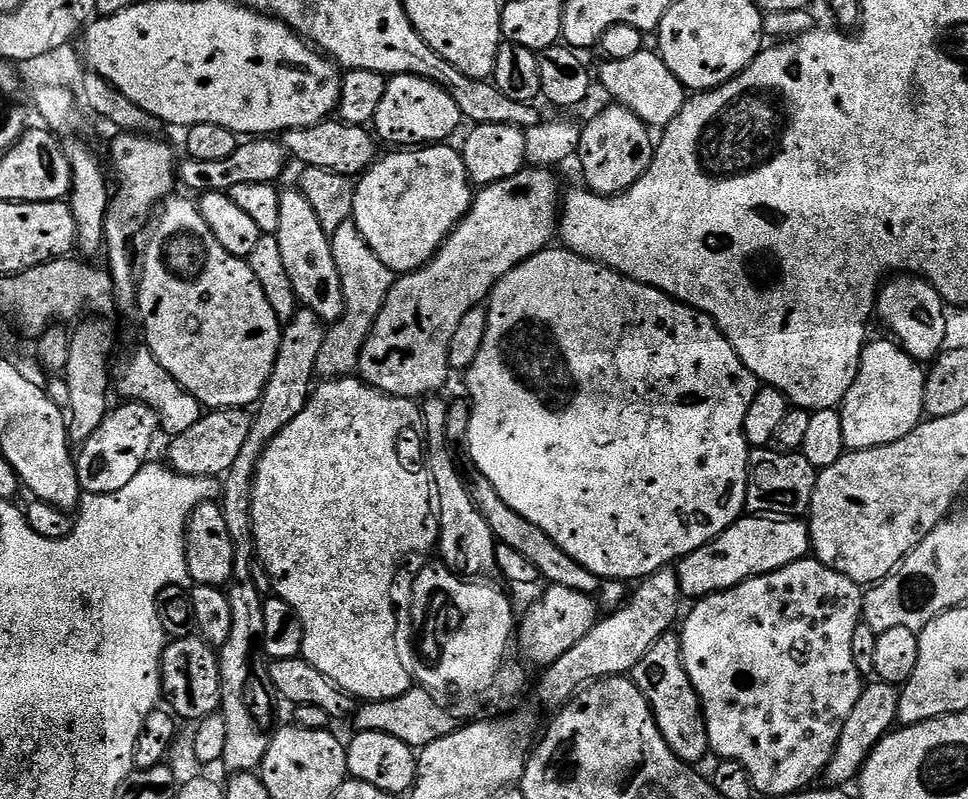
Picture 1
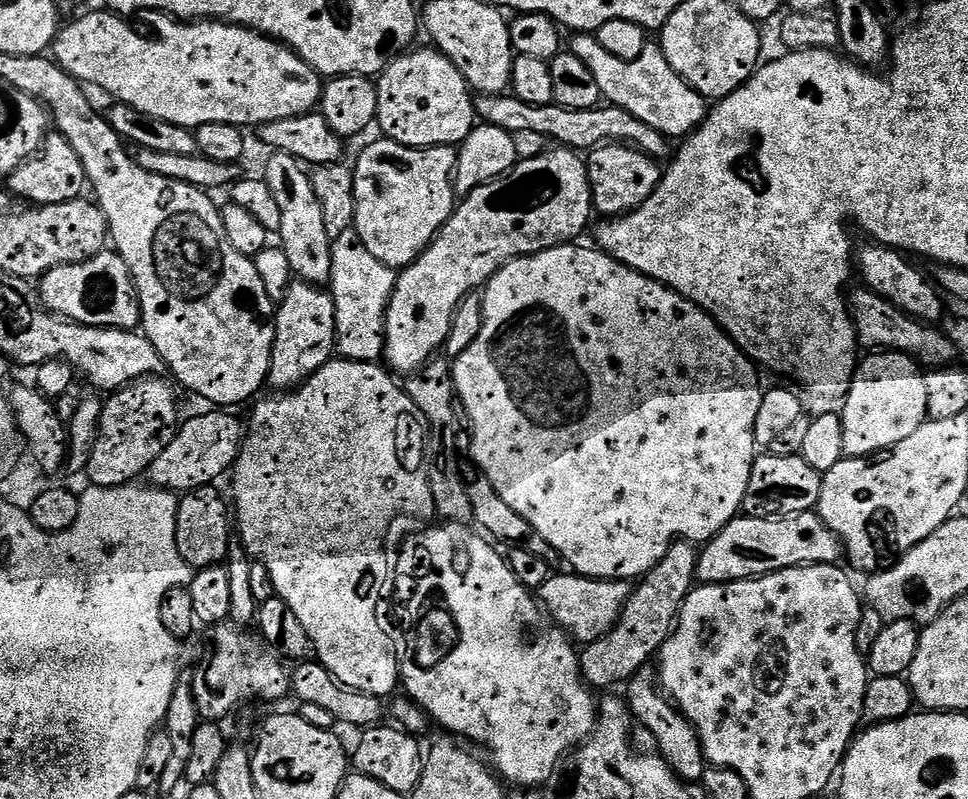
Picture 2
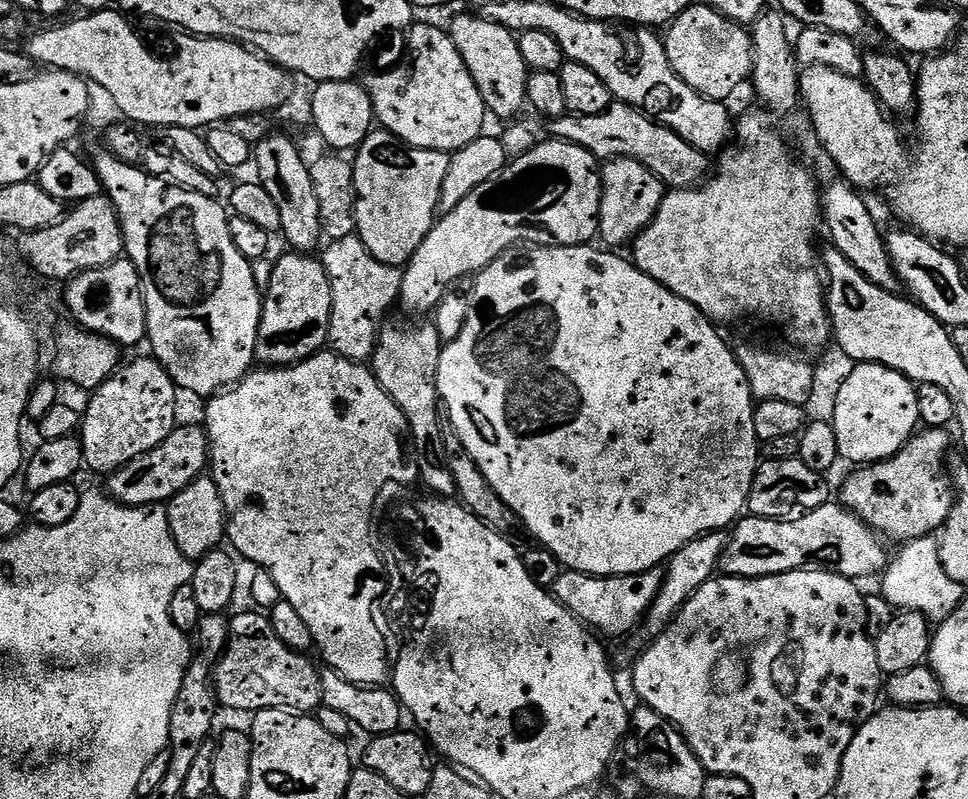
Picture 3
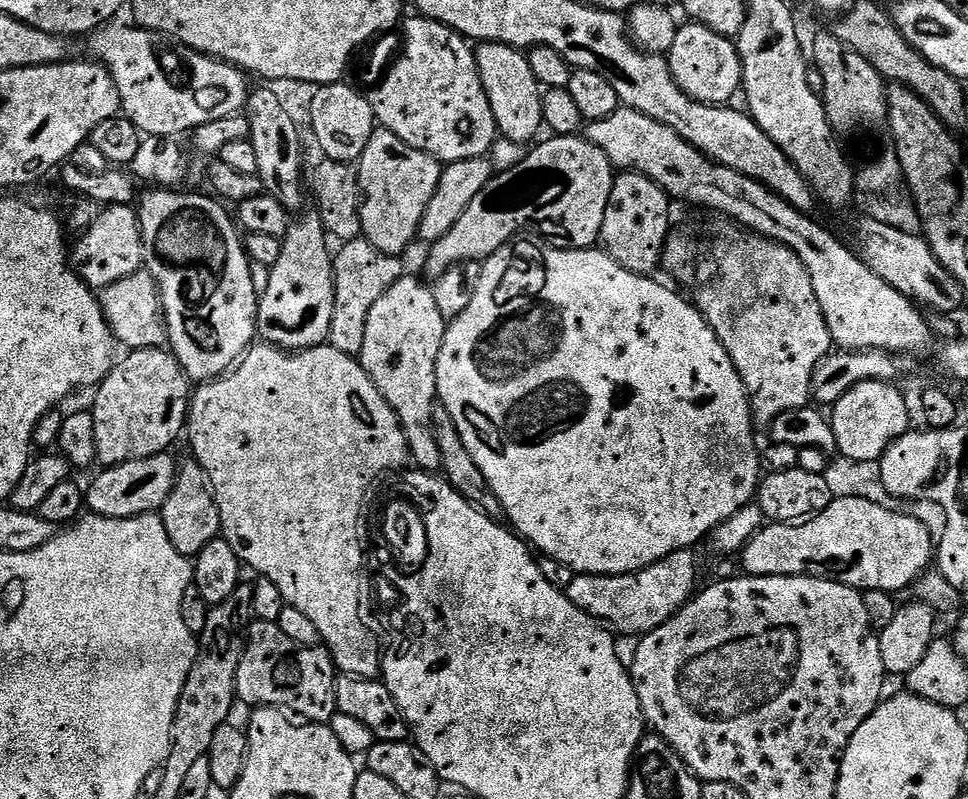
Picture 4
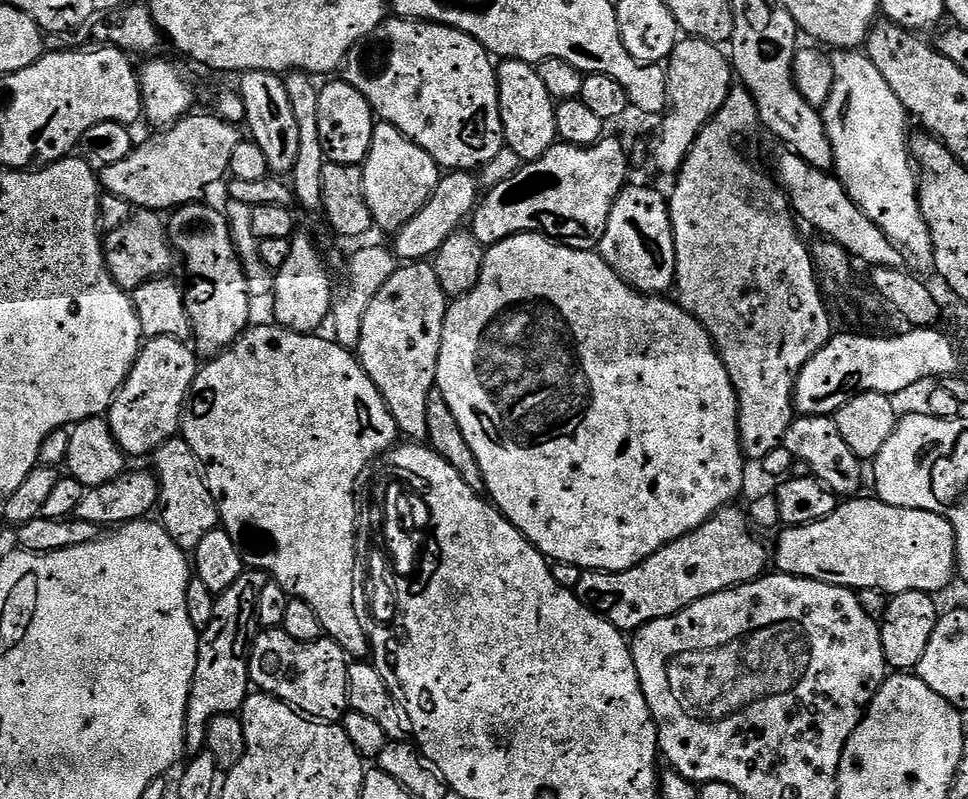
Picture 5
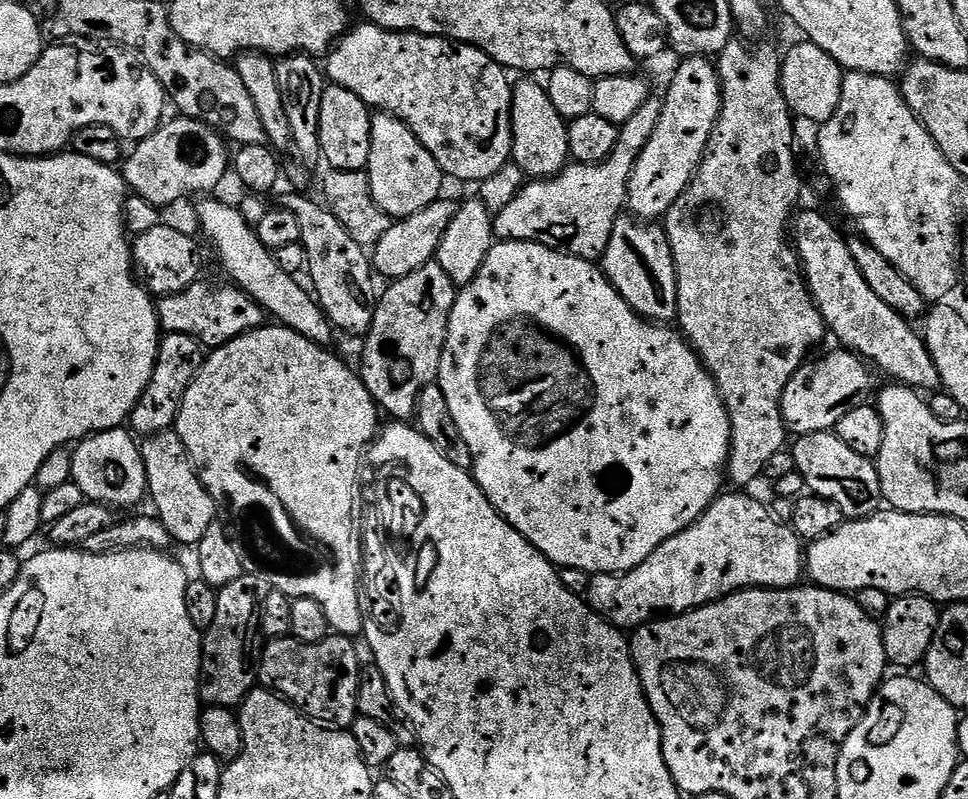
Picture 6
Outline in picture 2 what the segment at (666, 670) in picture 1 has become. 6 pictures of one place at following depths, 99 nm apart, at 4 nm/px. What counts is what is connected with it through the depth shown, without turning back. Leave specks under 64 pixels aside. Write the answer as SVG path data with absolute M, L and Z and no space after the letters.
M648 666L633 676L626 688L628 689L628 696L626 695L628 711L632 713L632 719L639 727L641 724L642 727L648 728L649 734L656 739L655 747L659 755L664 757L667 764L683 780L703 781L706 761L700 745L700 735L696 733L694 725L680 713L675 703L657 687L657 680L657 673Z

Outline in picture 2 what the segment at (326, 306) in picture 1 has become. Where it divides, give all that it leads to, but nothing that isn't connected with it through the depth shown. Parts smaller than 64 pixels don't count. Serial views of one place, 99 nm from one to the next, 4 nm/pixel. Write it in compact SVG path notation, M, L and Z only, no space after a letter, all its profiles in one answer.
M277 152L269 157L266 179L270 194L274 194L282 209L279 247L289 259L291 271L303 283L327 285L332 278L332 240L326 234L326 222L322 222L322 205L318 203L318 194L314 194L311 175L301 161L287 156L285 152Z

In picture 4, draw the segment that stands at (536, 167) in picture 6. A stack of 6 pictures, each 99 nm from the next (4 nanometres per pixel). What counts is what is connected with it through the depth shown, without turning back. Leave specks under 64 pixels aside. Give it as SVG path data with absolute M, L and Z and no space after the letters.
M481 43L475 53L482 86L486 90L490 110L494 110L497 133L512 142L531 145L544 128L544 98L542 86L534 78L534 70L530 70L527 55L509 44L485 43Z

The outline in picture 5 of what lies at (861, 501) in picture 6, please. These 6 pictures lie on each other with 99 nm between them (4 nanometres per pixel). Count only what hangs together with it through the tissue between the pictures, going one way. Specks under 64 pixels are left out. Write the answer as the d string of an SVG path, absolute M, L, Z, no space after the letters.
M797 415L786 430L782 446L790 450L795 460L806 462L810 466L812 476L835 492L837 497L855 497L859 493L856 491L864 484L865 465L860 457L854 454L854 450L850 450L850 446L842 442L842 434L838 434L838 426L833 417Z

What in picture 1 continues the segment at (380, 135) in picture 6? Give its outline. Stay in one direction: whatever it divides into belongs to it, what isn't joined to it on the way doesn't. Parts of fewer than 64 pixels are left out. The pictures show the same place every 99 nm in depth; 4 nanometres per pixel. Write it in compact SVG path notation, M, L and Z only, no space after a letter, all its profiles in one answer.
M447 143L420 146L415 150L392 150L389 156L381 155L376 163L355 181L352 220L362 238L378 254L378 258L394 274L417 272L424 267L448 239L460 219L471 210L474 185L468 179L463 155Z

